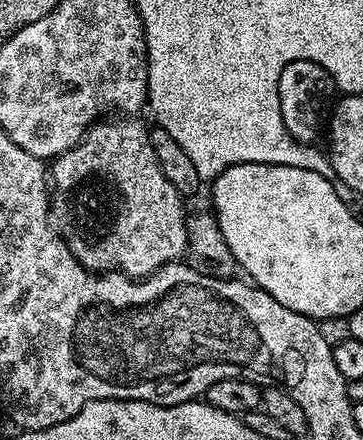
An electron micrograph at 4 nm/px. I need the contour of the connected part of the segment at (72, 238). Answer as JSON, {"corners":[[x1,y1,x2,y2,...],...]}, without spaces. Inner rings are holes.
{"corners":[[102,119,90,126,85,137,73,145,68,151,64,151,56,158,53,158,52,164,48,169,48,181,52,186,50,195,50,216,52,224,59,237,65,241,66,246,70,248,70,254,78,260,85,269,91,271,121,271,127,277,141,279,149,277,160,267,169,265,170,262,179,260,186,253,186,218,188,209,185,209,184,198,181,193,164,179,164,171,156,163,156,151,152,151,152,143,148,136,147,126,142,126,138,119]]}

